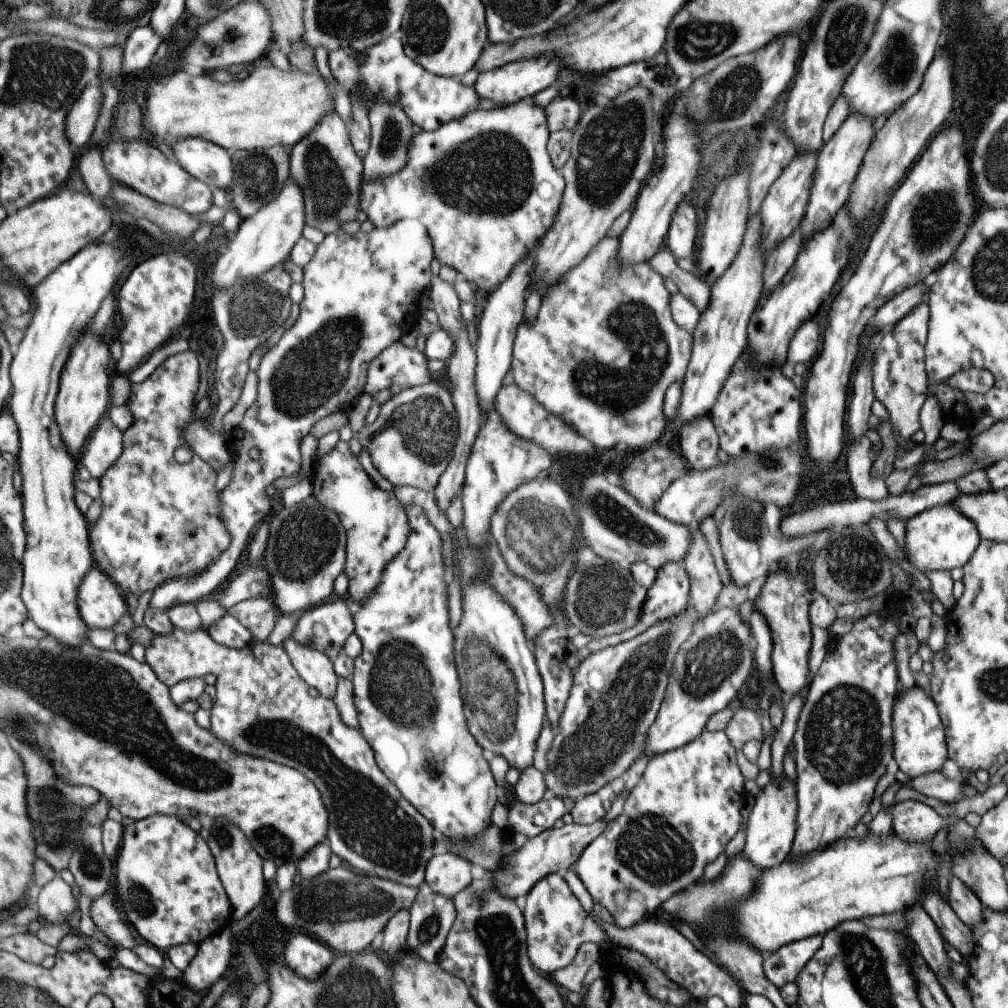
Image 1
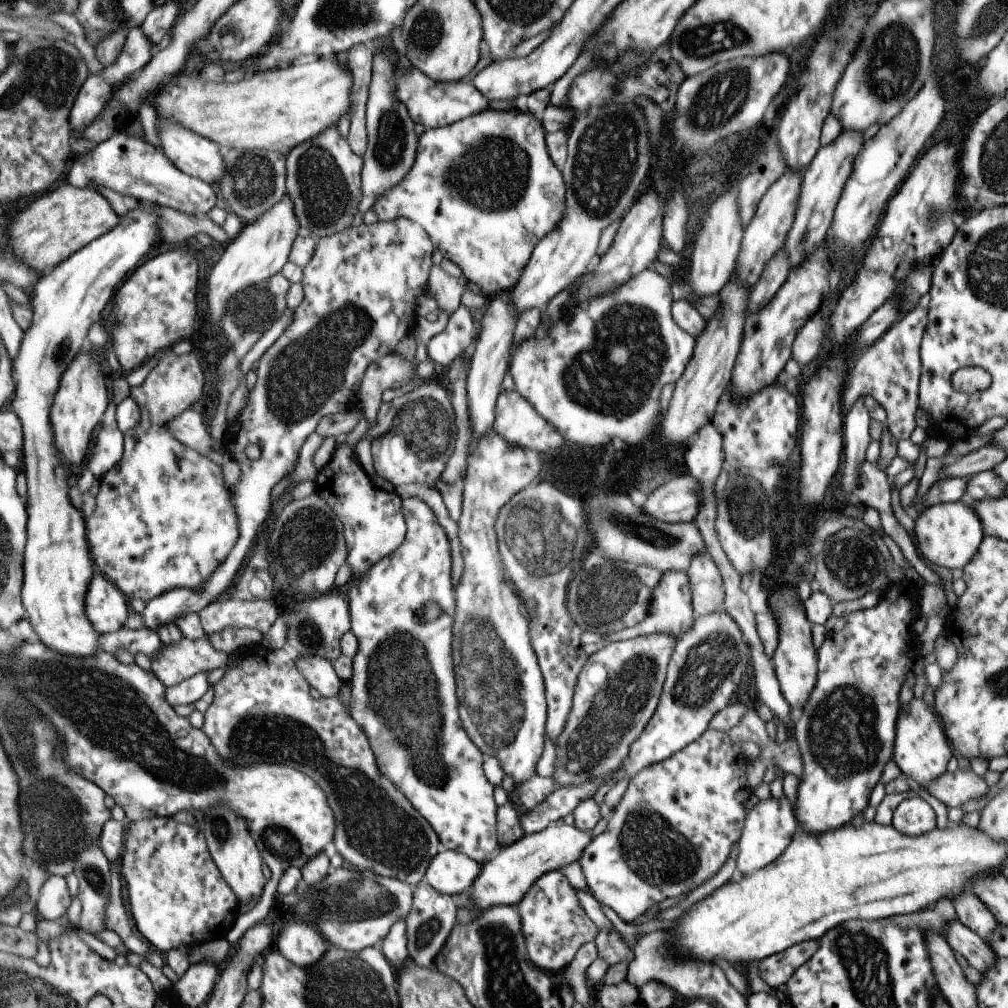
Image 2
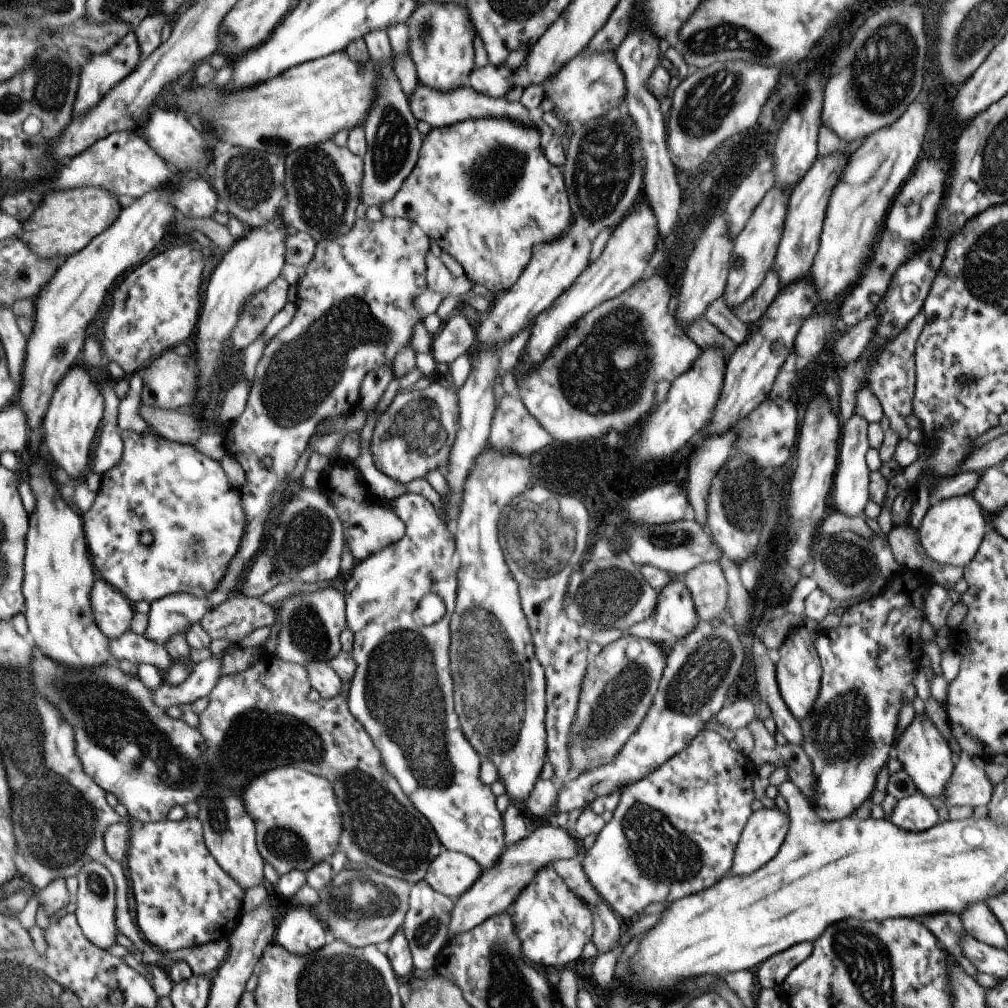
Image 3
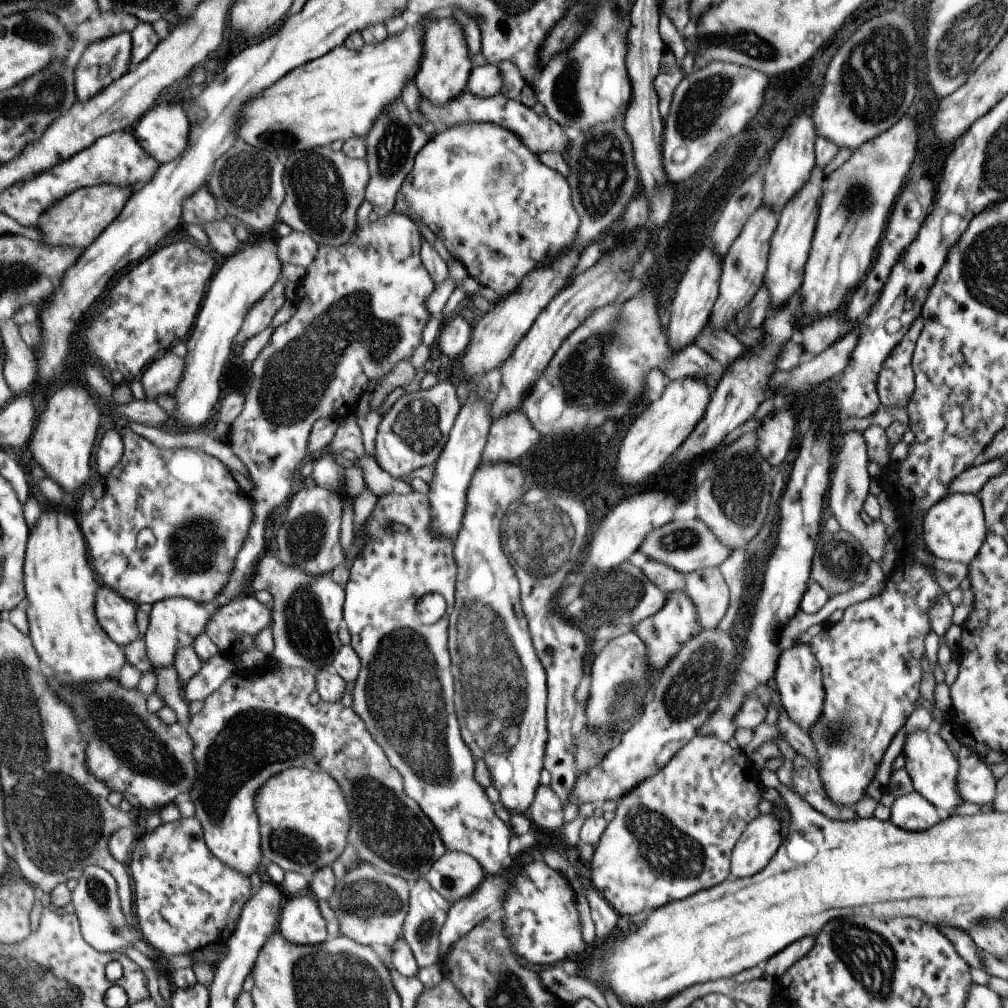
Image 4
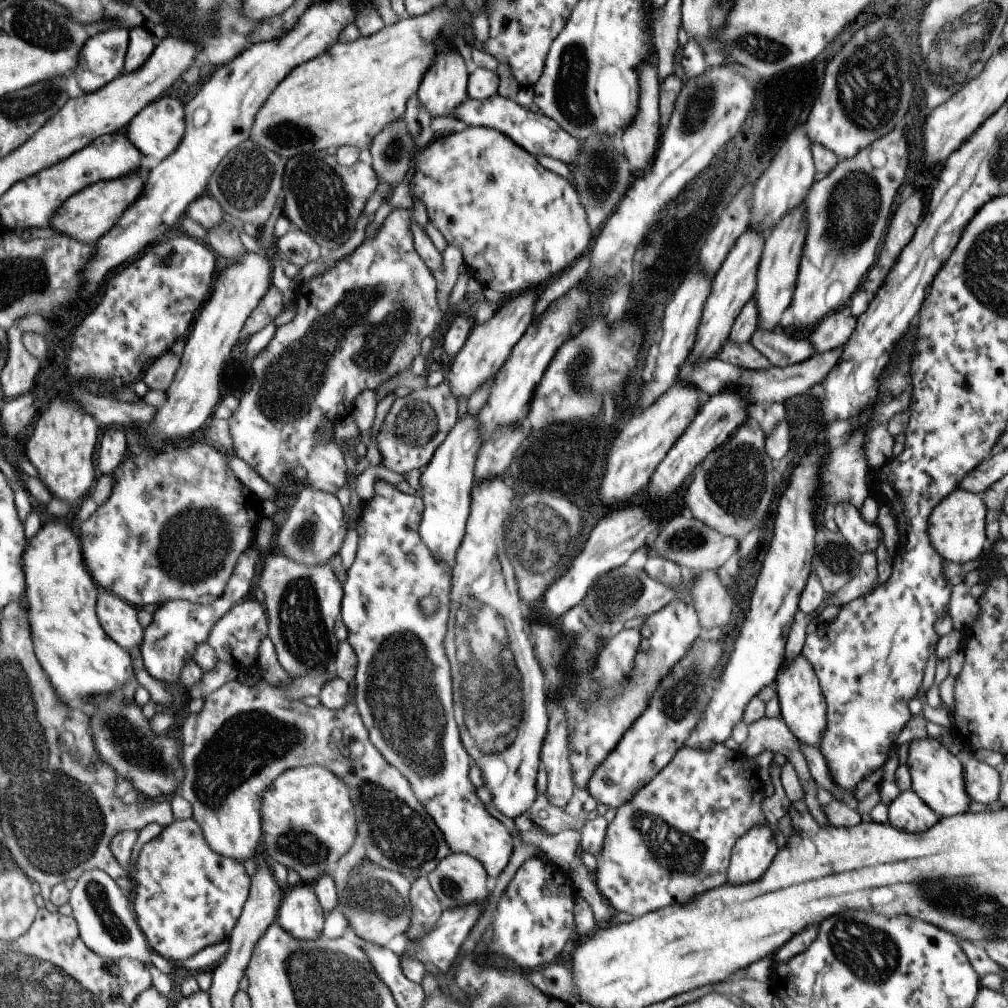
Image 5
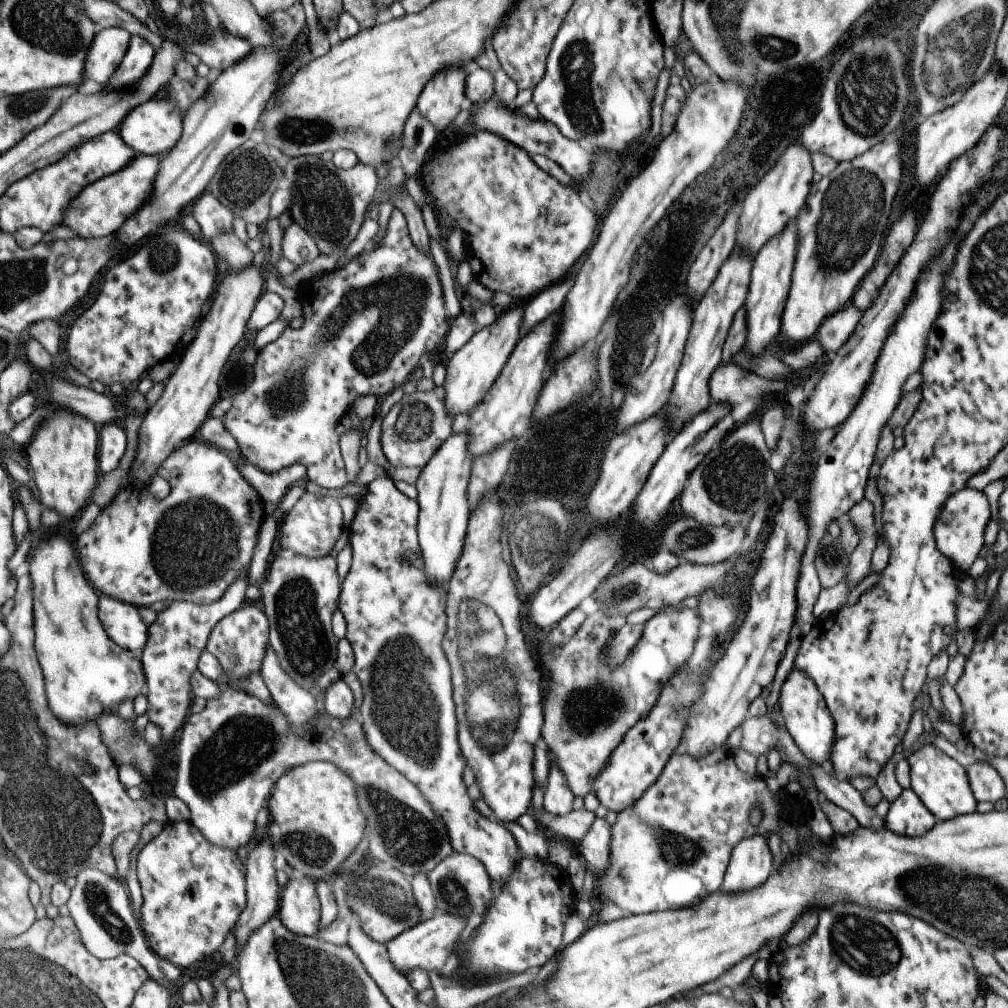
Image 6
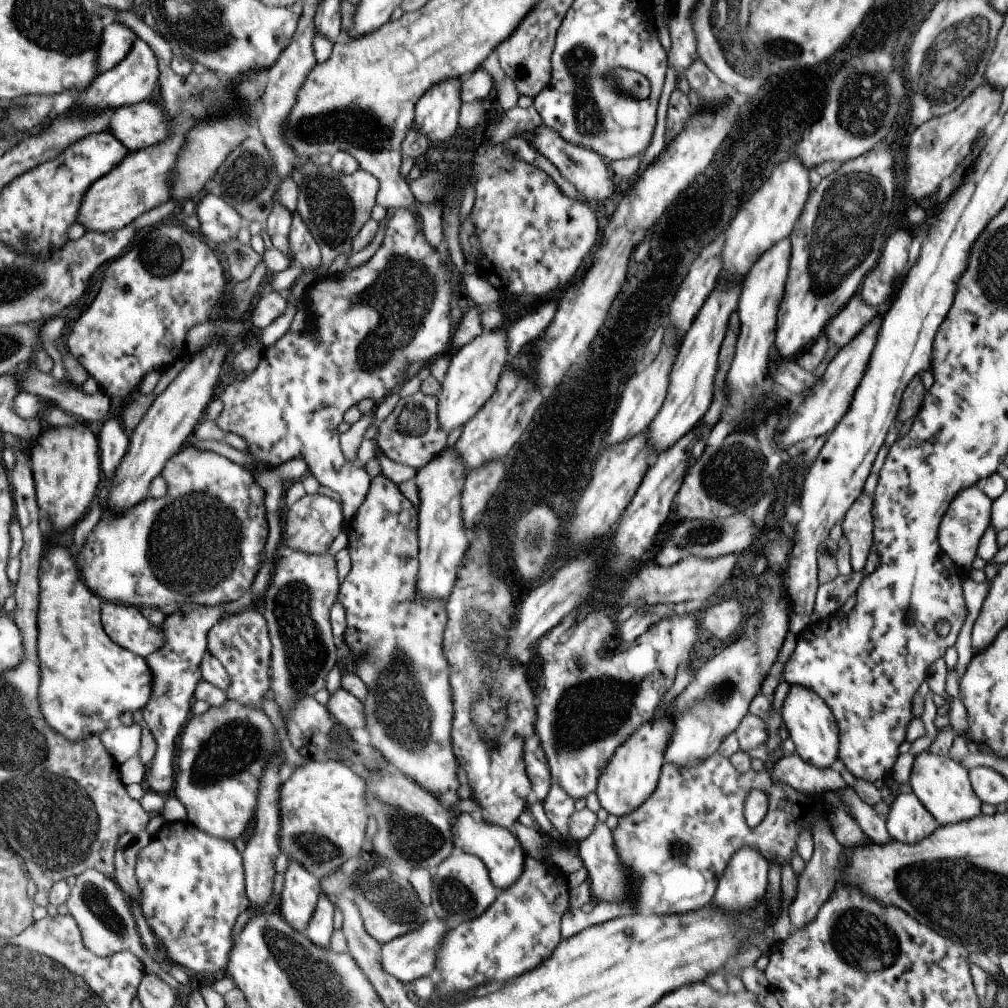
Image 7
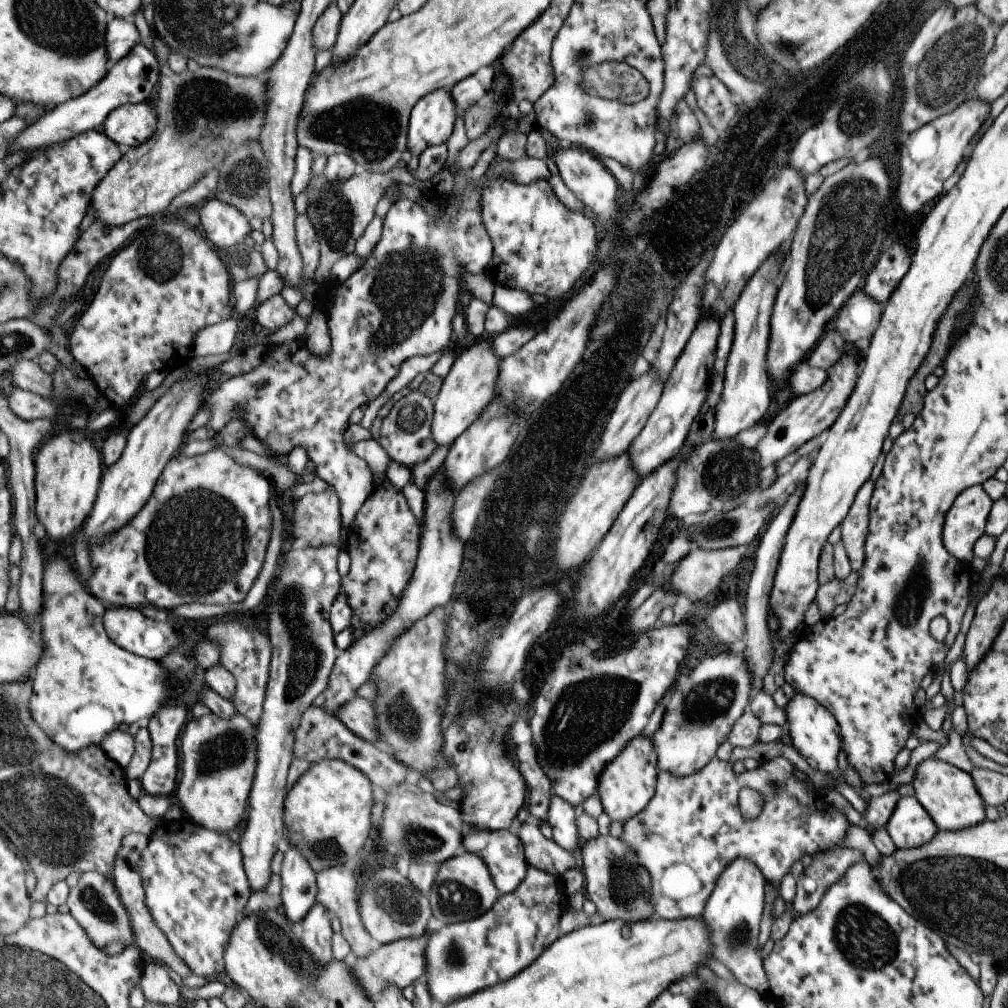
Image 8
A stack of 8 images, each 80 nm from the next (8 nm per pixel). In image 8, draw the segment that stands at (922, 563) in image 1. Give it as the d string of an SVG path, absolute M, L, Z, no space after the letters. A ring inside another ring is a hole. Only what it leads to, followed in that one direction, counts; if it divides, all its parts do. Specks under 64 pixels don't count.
M981 485L964 489L945 514L941 539L943 548L959 562L970 562L975 540L984 535L985 522L992 506Z

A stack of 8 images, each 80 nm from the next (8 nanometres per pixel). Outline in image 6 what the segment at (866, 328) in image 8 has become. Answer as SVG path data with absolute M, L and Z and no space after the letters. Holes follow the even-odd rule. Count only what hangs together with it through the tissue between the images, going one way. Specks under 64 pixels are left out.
M848 304L819 326L814 338L824 354L835 353L853 333L862 312Z

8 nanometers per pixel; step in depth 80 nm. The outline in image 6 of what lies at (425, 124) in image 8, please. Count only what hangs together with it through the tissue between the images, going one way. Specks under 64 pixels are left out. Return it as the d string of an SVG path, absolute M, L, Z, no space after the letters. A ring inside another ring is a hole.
M443 70L435 77L418 100L417 110L429 118L429 122L442 133L457 116L460 106L465 102L465 72L459 70Z

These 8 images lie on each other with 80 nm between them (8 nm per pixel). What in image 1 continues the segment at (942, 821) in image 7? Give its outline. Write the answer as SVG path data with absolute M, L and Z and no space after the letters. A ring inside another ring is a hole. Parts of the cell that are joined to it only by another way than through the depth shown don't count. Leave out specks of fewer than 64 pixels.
M916 684L900 691L893 701L892 712L892 763L909 778L939 771L946 755L946 744L942 722L937 707L930 695Z

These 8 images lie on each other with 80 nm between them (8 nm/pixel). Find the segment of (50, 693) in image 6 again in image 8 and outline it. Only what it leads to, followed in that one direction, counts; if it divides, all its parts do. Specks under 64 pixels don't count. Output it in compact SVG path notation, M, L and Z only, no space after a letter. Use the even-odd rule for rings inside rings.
M51 558L47 562L47 578L45 578L47 594L43 596L43 612L39 617L43 644L47 648L38 669L33 676L34 694L31 694L31 708L35 722L43 728L55 746L61 746L67 754L79 754L89 746L101 746L103 740L117 730L121 724L146 724L163 706L175 700L183 700L188 707L200 702L203 690L210 688L205 670L195 672L191 680L179 678L179 674L171 674L163 662L150 660L131 653L108 635L104 618L108 606L94 596L85 584L79 582L71 564L63 558Z

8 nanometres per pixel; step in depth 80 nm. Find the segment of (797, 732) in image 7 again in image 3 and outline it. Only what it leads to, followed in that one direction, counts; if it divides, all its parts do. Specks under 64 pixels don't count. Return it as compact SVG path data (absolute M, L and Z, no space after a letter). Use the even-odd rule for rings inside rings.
M799 626L791 634L787 634L783 644L778 649L779 660L774 665L778 692L783 704L791 716L801 722L813 710L815 698L819 694L819 680L821 680L821 666L813 646L813 634L808 626Z

